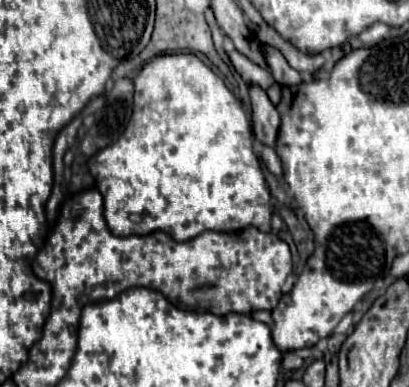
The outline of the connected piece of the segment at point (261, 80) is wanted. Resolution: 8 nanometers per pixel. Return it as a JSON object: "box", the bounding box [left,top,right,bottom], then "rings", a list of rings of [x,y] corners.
{"box":[229,50,273,90],"rings":[[[233,50],[233,52],[229,54],[229,58],[231,58],[235,70],[241,74],[241,78],[245,80],[247,86],[253,86],[253,84],[255,84],[255,86],[267,90],[267,88],[273,84],[273,78],[271,78],[269,70],[257,66],[255,62],[251,62],[247,56],[239,54],[237,50]]]}

